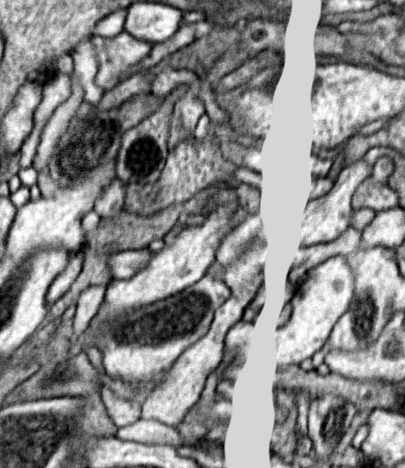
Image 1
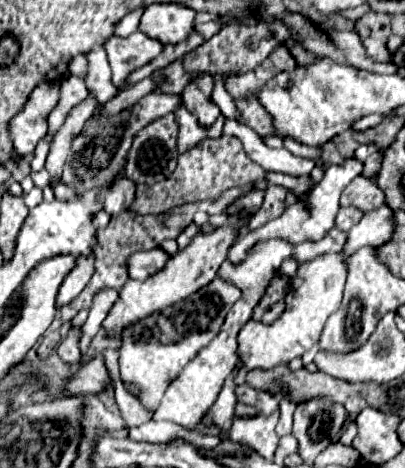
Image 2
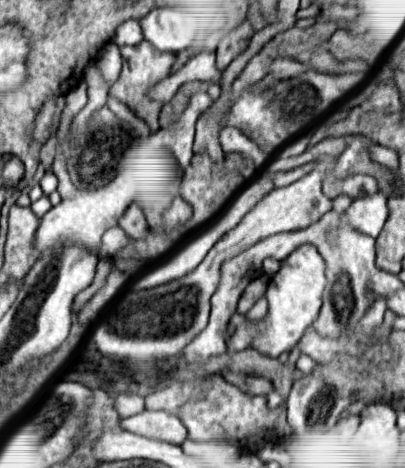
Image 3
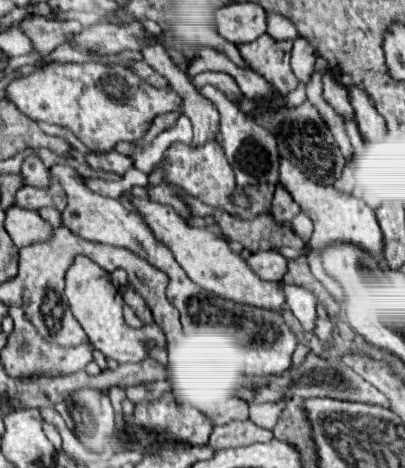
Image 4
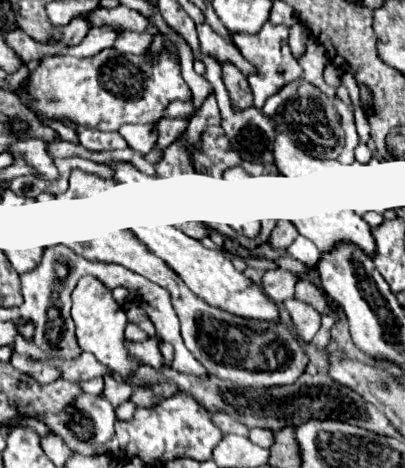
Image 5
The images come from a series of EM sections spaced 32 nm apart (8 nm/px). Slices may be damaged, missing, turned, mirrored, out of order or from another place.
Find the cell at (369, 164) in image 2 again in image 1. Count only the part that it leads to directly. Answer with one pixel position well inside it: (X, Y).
(381, 171)

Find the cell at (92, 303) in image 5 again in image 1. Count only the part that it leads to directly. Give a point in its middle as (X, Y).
(322, 299)

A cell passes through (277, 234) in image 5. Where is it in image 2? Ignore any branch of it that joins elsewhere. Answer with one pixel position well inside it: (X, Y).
(118, 198)

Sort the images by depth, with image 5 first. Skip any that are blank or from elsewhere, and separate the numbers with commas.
5, 3, 4, 1, 2

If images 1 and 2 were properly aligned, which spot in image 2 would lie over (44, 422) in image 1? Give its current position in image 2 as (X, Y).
(57, 423)

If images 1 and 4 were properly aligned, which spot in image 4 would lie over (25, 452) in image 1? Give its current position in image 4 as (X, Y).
(366, 453)

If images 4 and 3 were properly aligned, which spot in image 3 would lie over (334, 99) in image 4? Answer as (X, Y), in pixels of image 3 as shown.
(77, 105)

